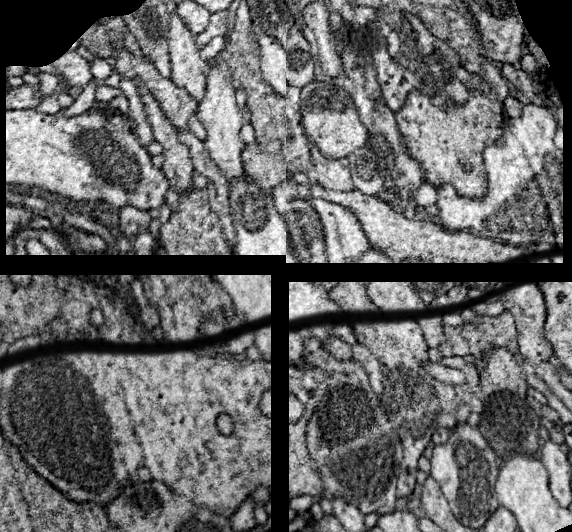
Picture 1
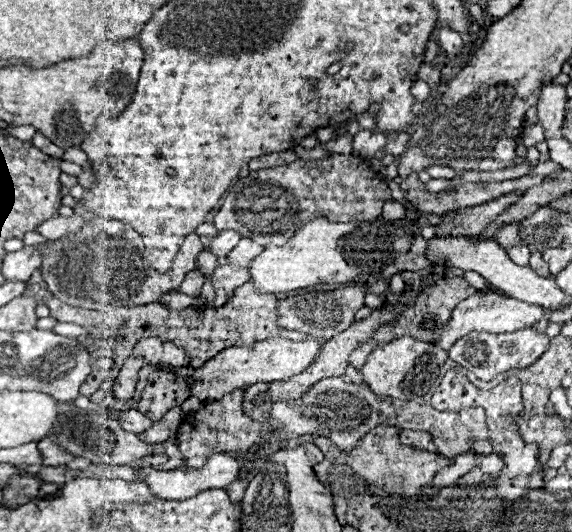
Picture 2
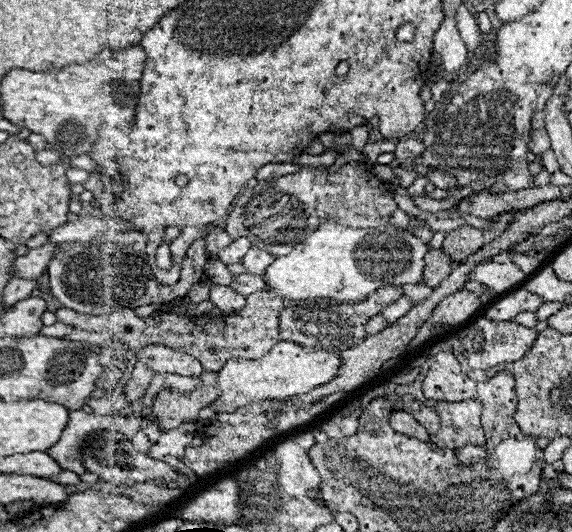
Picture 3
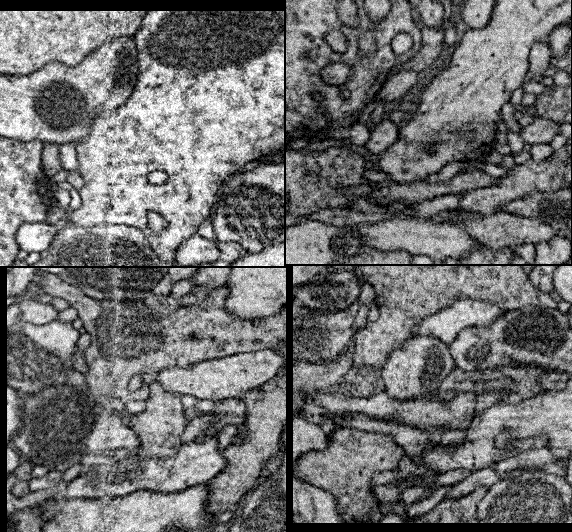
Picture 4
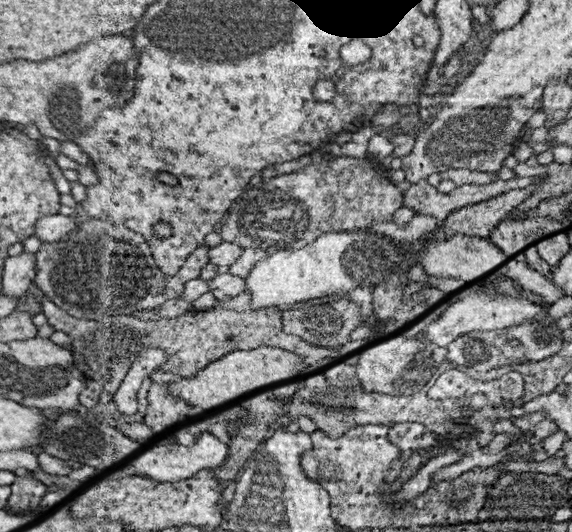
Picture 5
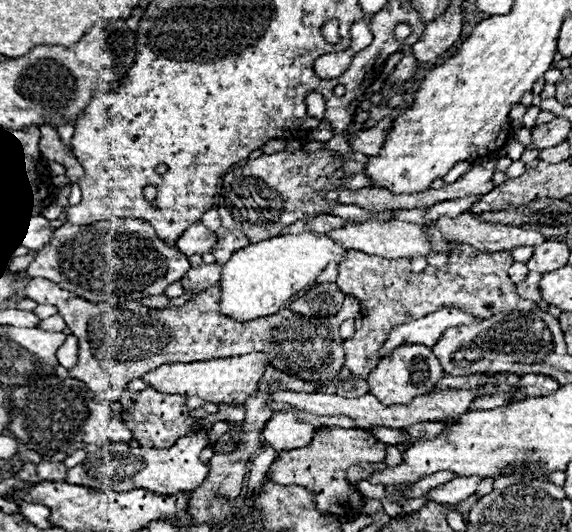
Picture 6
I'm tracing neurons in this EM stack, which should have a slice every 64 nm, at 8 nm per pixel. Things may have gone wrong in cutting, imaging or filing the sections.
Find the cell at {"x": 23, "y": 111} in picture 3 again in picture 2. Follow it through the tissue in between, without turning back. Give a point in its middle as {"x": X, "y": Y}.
{"x": 64, "y": 101}

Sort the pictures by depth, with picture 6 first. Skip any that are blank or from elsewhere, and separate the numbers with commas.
6, 4, 1, 5, 2, 3

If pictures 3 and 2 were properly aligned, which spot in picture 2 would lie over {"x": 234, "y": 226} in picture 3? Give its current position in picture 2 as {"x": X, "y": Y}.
{"x": 228, "y": 217}

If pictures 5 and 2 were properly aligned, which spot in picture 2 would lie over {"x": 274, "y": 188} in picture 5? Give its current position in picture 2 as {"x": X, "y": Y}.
{"x": 260, "y": 177}

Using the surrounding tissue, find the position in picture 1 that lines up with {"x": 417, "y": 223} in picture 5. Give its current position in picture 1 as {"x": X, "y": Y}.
{"x": 201, "y": 164}

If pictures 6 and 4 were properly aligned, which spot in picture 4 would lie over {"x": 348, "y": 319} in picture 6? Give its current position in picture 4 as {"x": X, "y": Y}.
{"x": 362, "y": 309}

